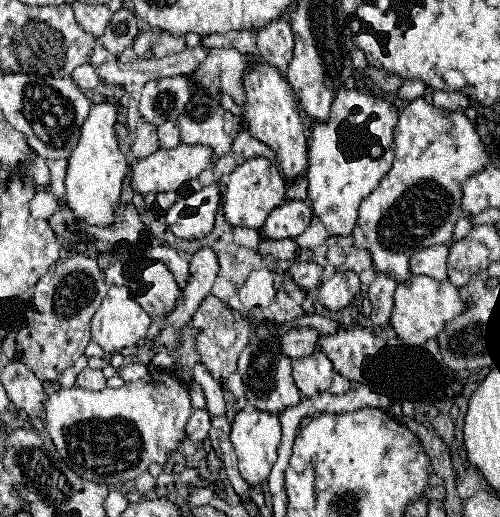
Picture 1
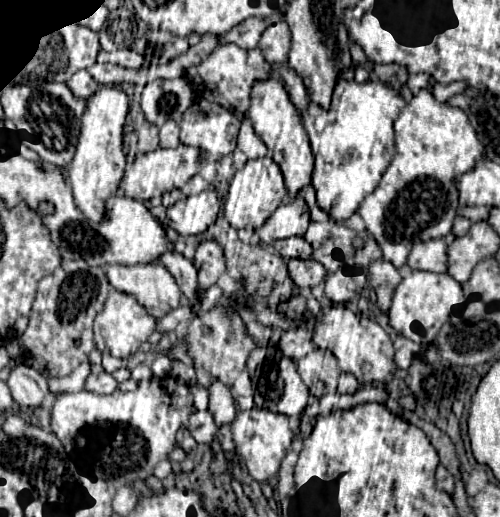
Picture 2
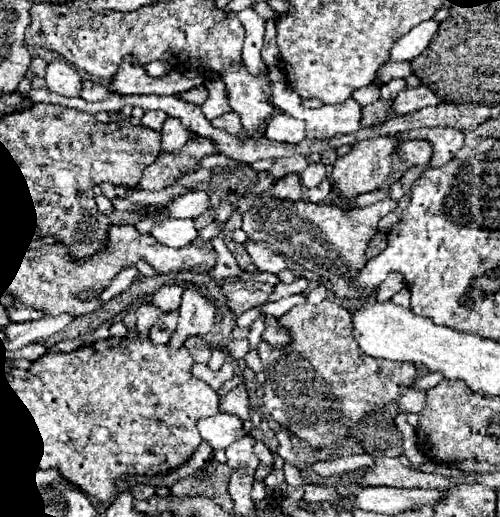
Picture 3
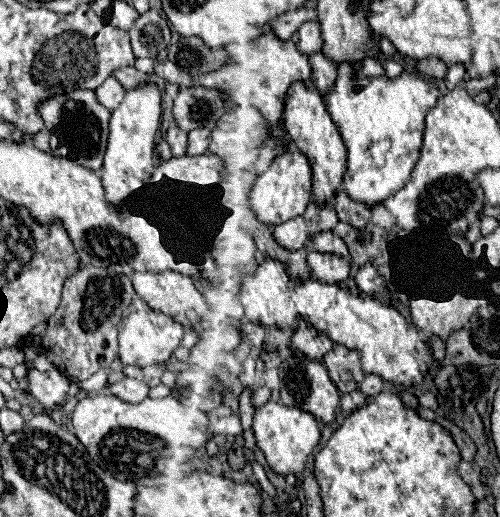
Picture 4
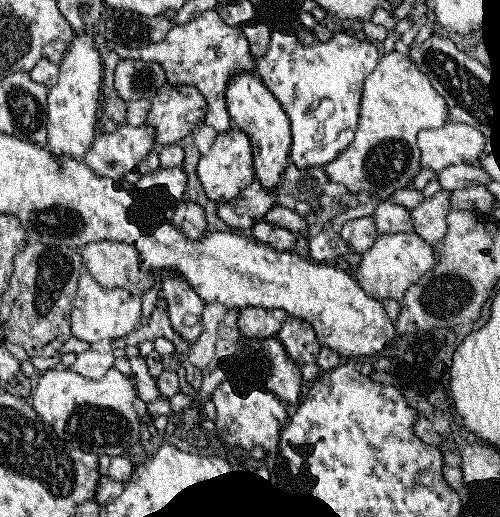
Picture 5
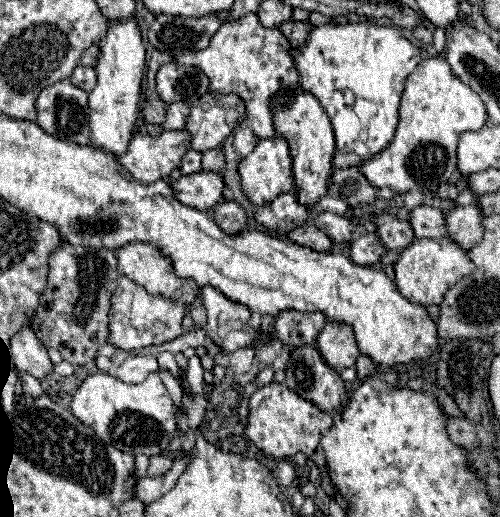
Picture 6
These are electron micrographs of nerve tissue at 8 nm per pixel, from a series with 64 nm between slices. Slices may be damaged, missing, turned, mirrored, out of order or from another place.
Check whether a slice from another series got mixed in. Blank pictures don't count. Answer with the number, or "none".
3

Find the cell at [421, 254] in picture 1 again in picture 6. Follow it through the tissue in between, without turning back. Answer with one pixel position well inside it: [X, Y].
[426, 222]

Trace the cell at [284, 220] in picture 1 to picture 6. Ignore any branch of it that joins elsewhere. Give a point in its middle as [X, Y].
[285, 215]

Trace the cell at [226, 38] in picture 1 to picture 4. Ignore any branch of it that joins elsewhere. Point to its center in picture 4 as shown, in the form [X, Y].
[288, 24]

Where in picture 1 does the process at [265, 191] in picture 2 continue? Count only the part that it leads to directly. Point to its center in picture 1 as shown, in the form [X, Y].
[256, 188]

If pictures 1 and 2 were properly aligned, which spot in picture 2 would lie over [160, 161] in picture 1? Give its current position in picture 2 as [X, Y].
[162, 161]

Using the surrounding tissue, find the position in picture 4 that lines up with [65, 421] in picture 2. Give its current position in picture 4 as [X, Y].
[89, 425]

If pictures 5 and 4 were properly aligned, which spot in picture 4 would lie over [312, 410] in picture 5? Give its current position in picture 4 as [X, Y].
[349, 439]

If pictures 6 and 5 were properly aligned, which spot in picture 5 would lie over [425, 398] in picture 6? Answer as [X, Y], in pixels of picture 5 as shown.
[385, 394]

